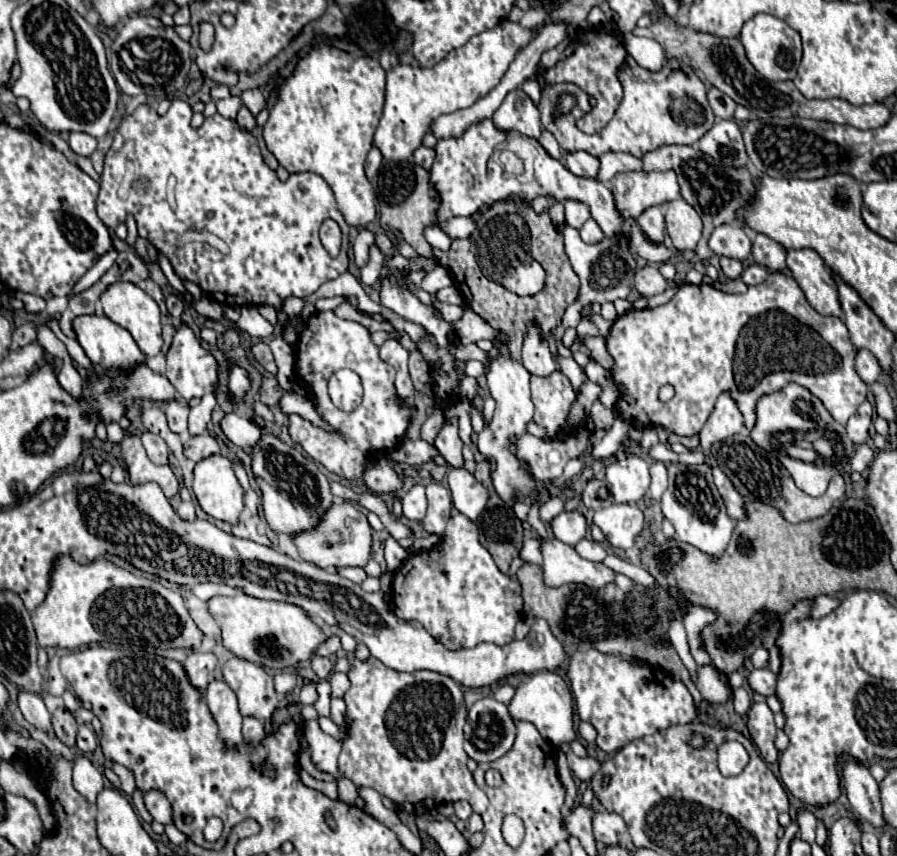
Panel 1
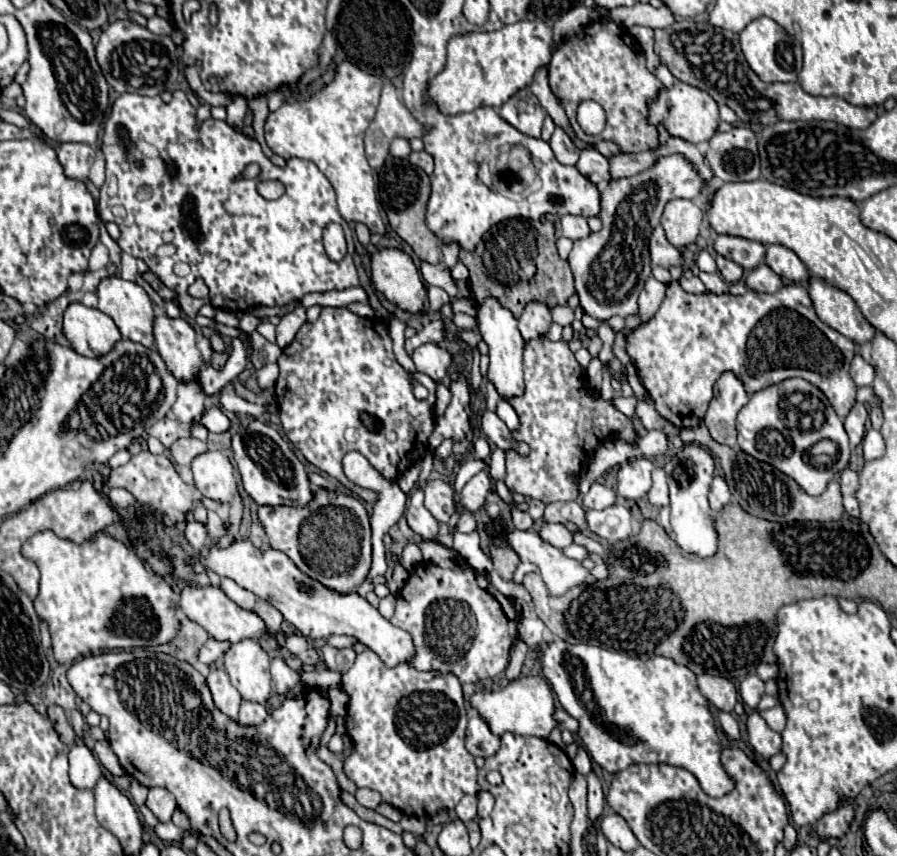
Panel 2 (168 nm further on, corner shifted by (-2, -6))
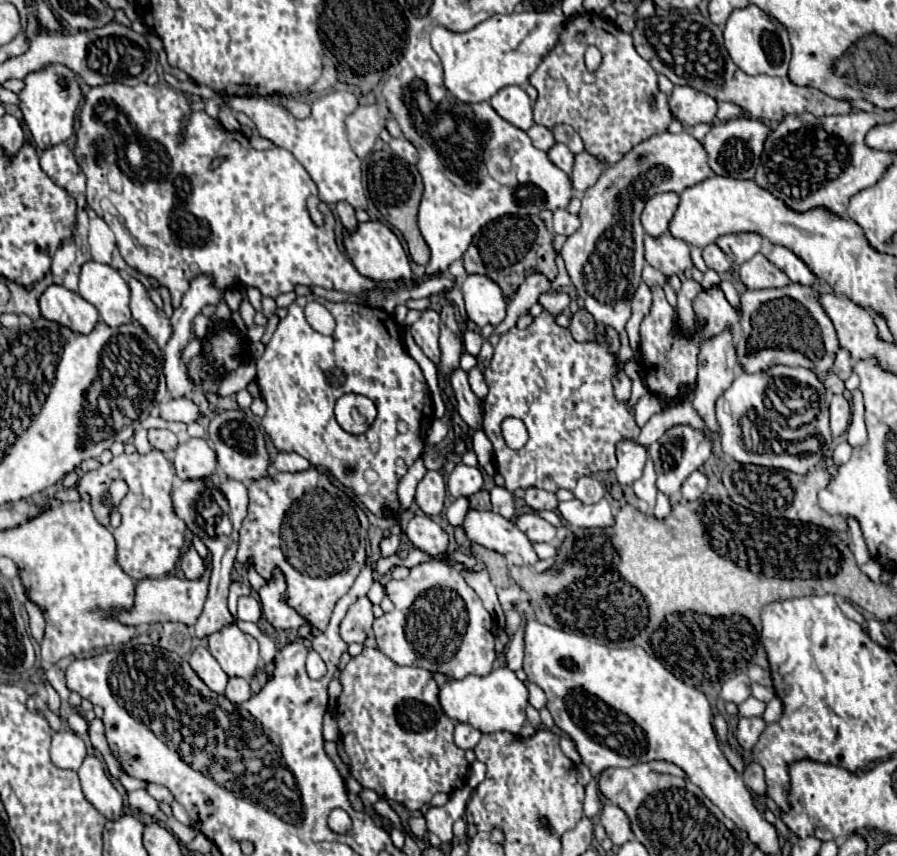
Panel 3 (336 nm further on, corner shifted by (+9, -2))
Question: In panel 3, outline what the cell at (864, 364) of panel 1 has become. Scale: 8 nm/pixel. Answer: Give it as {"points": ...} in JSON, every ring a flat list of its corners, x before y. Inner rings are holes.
{"points":[[839,349,837,351,837,355,835,355,835,363,833,363,833,373,839,377,839,379,847,379,849,375,851,375,851,365,853,365,853,361,851,361,851,355,849,355,849,351,843,351,843,349]]}

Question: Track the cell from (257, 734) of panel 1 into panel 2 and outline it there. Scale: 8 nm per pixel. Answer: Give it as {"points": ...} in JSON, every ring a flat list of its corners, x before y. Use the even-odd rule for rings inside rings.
{"points":[[242,701,242,707,240,707,240,719,238,723,242,723,244,727,256,727,256,725,262,725,264,719,266,719,266,709,258,703,250,703,250,701]]}

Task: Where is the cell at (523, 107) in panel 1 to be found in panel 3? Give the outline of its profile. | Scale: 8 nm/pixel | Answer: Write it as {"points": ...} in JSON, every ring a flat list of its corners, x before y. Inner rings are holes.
{"points":[[509,85,499,89,493,97,491,97,491,107,511,125,527,131,533,125,533,105,529,95,517,87,517,85]]}

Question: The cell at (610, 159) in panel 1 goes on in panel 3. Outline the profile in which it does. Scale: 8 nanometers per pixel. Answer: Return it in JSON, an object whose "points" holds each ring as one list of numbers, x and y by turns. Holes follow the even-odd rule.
{"points":[[555,143,549,151,547,151,549,159,553,165,557,165,561,171,565,173,571,173,571,167,573,167,573,153,563,145,563,143]]}

